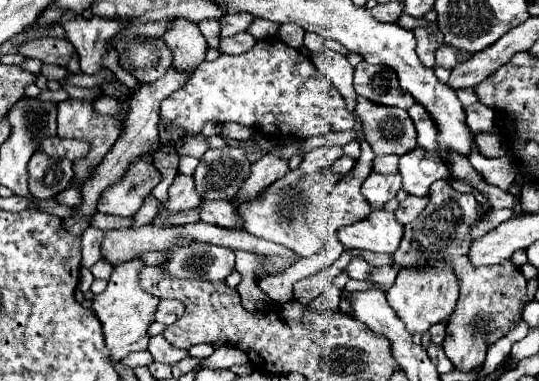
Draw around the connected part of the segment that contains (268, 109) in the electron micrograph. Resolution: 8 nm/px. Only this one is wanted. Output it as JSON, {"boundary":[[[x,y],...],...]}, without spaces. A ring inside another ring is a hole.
{"boundary":[[[280,39],[256,41],[248,53],[222,53],[212,63],[200,63],[190,81],[162,101],[160,119],[176,125],[186,135],[202,133],[208,121],[234,121],[258,127],[266,135],[298,139],[326,135],[328,131],[348,131],[356,125],[356,117],[346,109],[344,97],[332,81],[306,55]]]}

